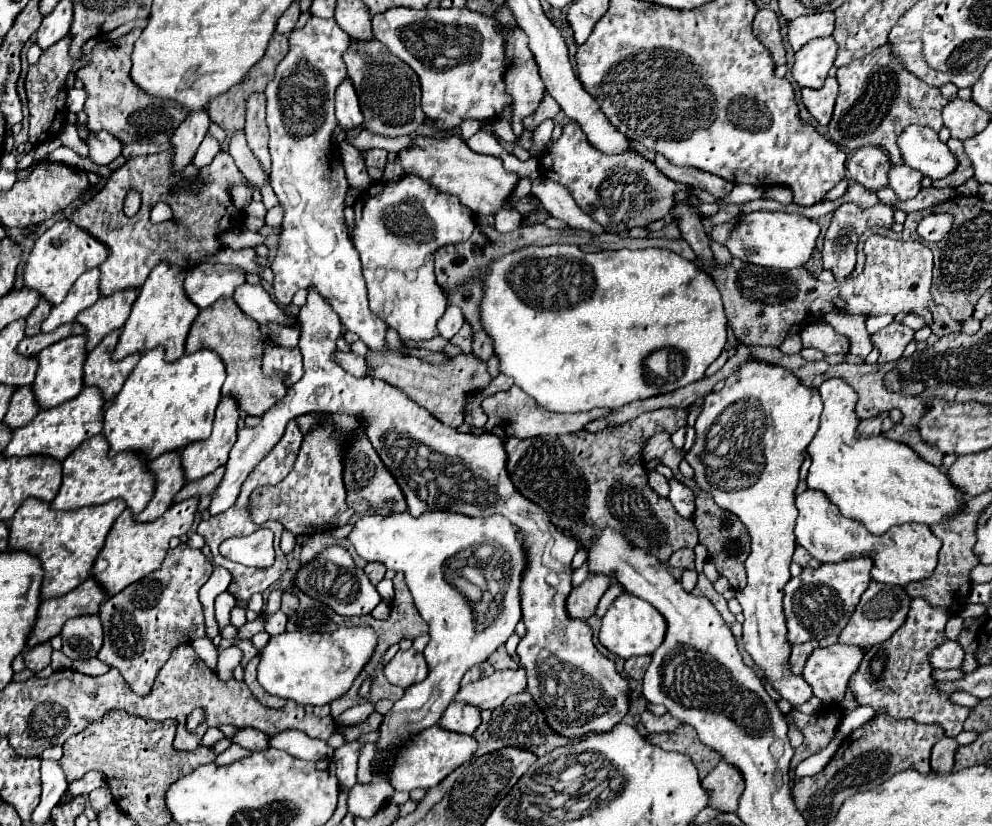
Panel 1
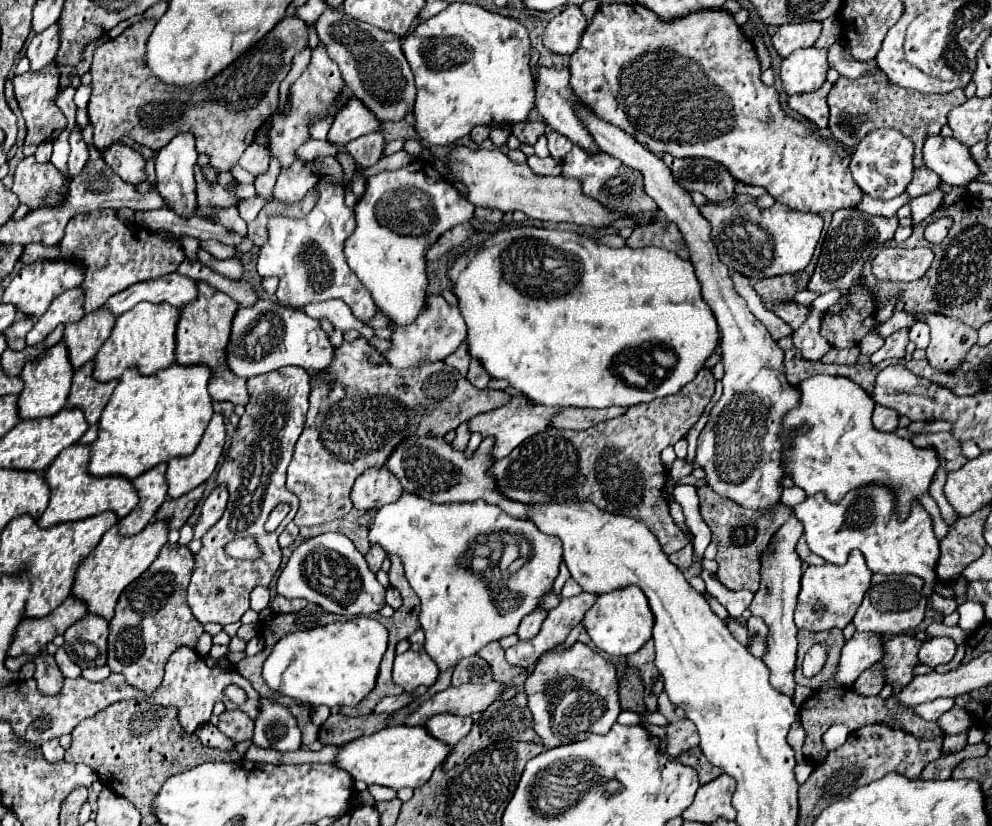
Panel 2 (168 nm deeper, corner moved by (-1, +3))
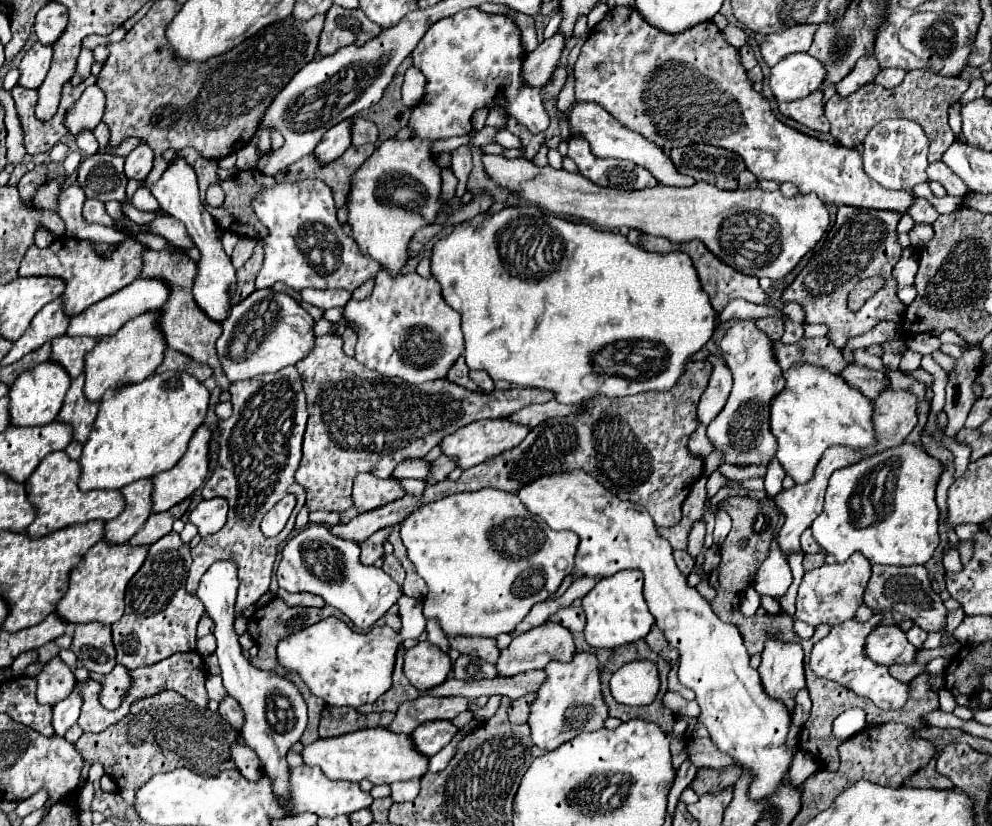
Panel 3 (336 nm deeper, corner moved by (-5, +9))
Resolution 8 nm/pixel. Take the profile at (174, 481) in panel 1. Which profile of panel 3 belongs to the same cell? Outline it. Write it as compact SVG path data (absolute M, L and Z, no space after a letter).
M152 478L138 480L120 490L126 506L122 514L104 524L104 540L108 544L126 544L150 516Z

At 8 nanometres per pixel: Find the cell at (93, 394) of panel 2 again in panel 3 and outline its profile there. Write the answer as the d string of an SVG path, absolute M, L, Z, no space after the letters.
M84 374L72 380L70 390L66 392L64 398L64 406L56 418L72 426L72 438L80 444L86 442L98 414L98 402L88 402L82 388L84 388Z

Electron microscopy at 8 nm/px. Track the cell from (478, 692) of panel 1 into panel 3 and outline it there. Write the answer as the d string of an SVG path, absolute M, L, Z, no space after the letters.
M428 694L418 696L416 700L404 702L396 716L394 722L390 722L390 732L396 734L410 734L416 726L430 722L430 720L452 720L460 712L468 710L470 700L468 698L434 698Z

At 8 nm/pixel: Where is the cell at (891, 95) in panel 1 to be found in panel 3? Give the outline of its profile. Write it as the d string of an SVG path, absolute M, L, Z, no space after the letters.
M912 70L906 74L904 82L898 88L882 88L880 84L866 84L858 92L850 94L848 98L840 98L834 94L826 102L826 118L830 122L830 134L836 138L838 144L846 148L856 148L864 142L870 128L874 128L878 122L886 118L906 118L924 128L924 132L930 138L930 162L940 162L942 154L950 148L950 144L956 140L954 132L948 126L948 108L960 100L960 96L966 92L968 80L960 76L940 76L932 70Z

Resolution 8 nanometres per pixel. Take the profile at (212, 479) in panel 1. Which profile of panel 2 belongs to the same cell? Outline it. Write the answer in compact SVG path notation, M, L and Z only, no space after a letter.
M200 484L198 488L190 490L186 496L180 496L178 500L166 500L158 512L156 518L170 518L170 528L182 528L186 524L186 520L190 518L190 514L194 512L198 500L204 496L204 488L206 484Z

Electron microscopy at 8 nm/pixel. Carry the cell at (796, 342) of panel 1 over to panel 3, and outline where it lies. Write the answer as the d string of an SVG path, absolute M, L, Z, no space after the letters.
M758 318L756 324L770 340L780 340L784 334L784 322L780 318Z

